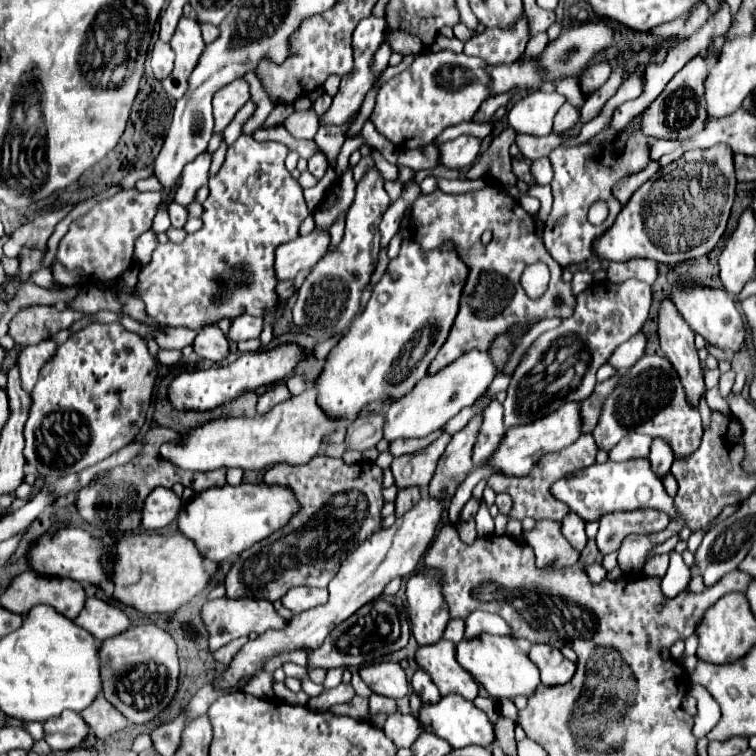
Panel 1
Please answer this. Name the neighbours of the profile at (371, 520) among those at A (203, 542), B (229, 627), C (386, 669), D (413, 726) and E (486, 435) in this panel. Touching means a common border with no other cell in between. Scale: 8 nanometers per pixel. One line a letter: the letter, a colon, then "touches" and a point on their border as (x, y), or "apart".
A: touches (287, 521)
B: touches (234, 598)
C: apart
D: apart
E: apart

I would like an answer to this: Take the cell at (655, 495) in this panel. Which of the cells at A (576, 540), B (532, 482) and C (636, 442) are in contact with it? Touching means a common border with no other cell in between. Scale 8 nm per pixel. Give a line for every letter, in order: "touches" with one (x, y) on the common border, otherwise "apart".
A: touches (579, 516)
B: touches (563, 477)
C: touches (628, 460)

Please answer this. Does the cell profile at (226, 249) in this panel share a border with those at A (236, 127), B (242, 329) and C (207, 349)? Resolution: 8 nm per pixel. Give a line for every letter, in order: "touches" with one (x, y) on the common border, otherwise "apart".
A: touches (234, 140)
B: touches (250, 315)
C: touches (207, 325)

